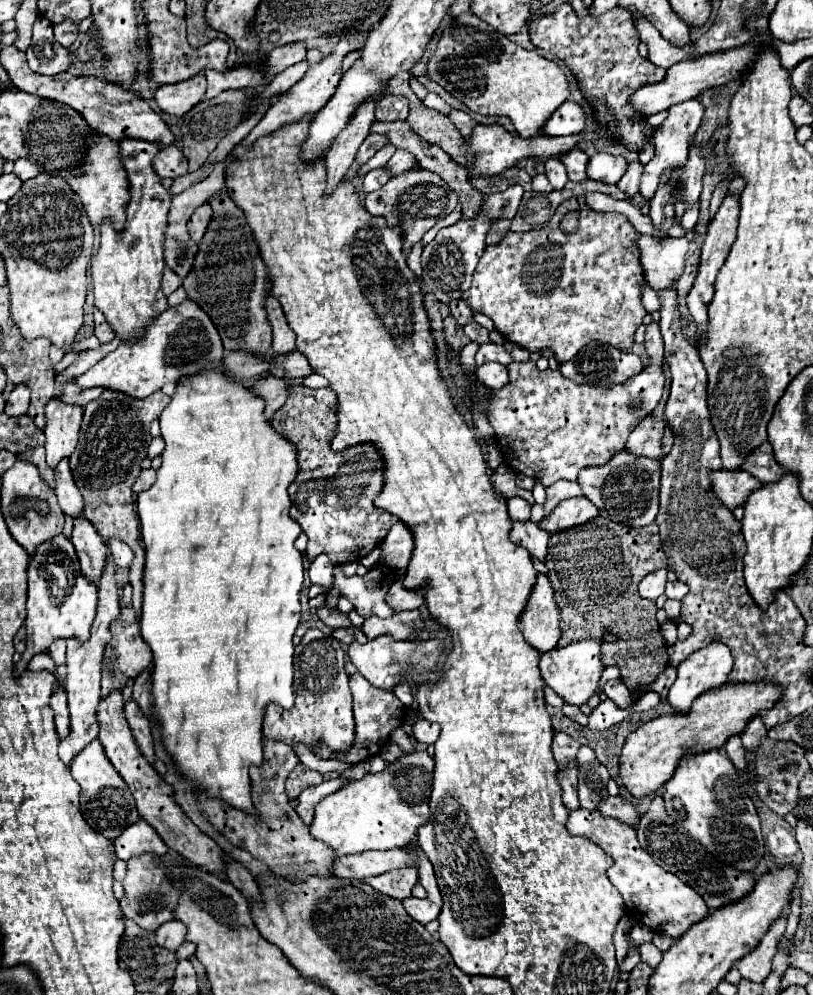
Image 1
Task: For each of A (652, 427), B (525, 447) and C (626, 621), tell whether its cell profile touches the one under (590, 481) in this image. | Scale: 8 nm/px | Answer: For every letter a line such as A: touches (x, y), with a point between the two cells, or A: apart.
A: touches (642, 456)
B: touches (598, 465)
C: touches (625, 523)

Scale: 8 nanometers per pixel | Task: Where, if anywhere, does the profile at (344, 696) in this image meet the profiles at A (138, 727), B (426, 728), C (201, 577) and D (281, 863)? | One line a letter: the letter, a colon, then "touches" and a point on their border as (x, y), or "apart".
A: apart
B: apart
C: touches (278, 704)
D: touches (277, 740)

